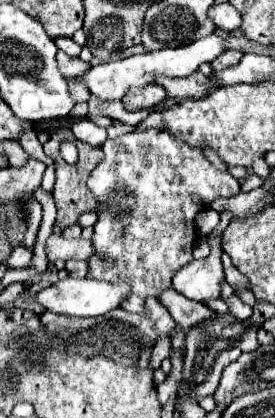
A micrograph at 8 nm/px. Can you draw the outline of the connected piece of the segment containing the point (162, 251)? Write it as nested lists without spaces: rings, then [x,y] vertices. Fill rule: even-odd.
[[[148,128],[148,130],[132,132],[132,134],[126,134],[126,136],[120,136],[120,138],[106,138],[106,142],[102,144],[102,152],[104,152],[104,160],[92,170],[92,174],[88,178],[88,188],[94,192],[94,196],[98,200],[98,222],[94,224],[94,236],[92,236],[92,242],[96,246],[96,254],[90,256],[90,260],[88,260],[90,262],[88,276],[96,278],[96,280],[126,280],[126,282],[130,282],[132,284],[132,294],[122,302],[122,308],[126,308],[128,312],[140,312],[144,308],[144,298],[146,296],[158,296],[160,290],[170,288],[170,280],[178,272],[178,268],[193,260],[192,251],[197,238],[194,220],[198,210],[202,210],[206,204],[212,204],[218,198],[236,196],[240,192],[240,184],[230,172],[220,172],[218,168],[214,168],[210,164],[210,160],[202,154],[200,148],[190,148],[188,144],[182,144],[178,138],[174,138],[166,130]]]

